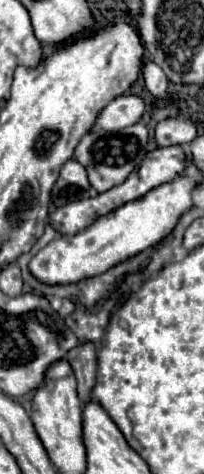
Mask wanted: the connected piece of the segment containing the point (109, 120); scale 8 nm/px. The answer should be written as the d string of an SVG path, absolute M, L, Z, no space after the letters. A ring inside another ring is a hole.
M120 96L100 112L92 130L122 130L140 122L144 110L146 102L140 96Z

